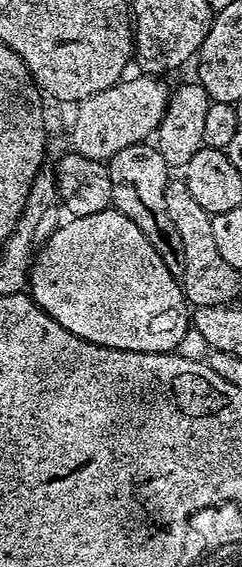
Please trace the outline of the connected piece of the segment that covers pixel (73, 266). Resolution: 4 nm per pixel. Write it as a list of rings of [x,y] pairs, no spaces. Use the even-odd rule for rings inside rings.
[[[114,208],[67,221],[71,222],[57,227],[34,255],[31,299],[81,340],[146,354],[178,351],[181,336],[189,329],[189,303],[180,279],[165,268],[165,260],[145,240],[141,228]]]

